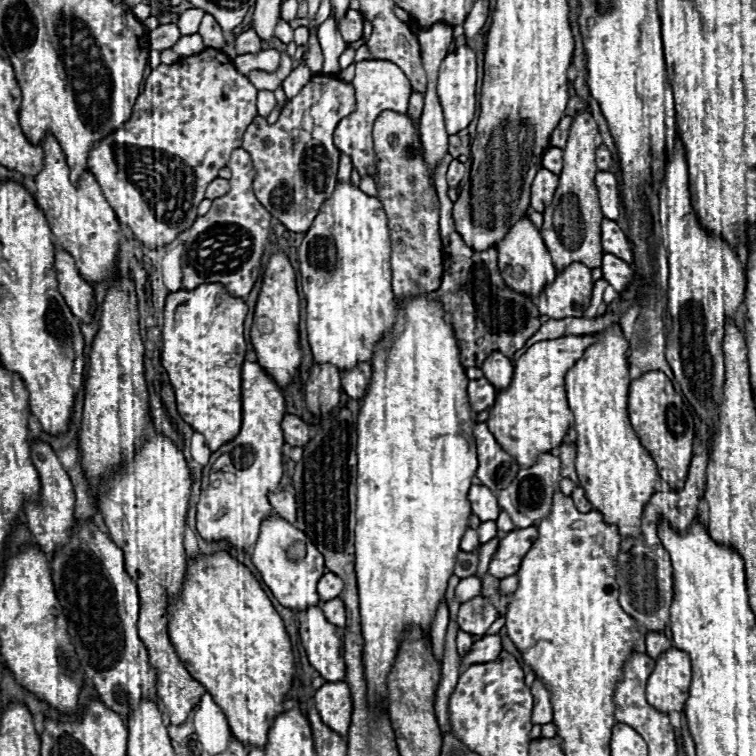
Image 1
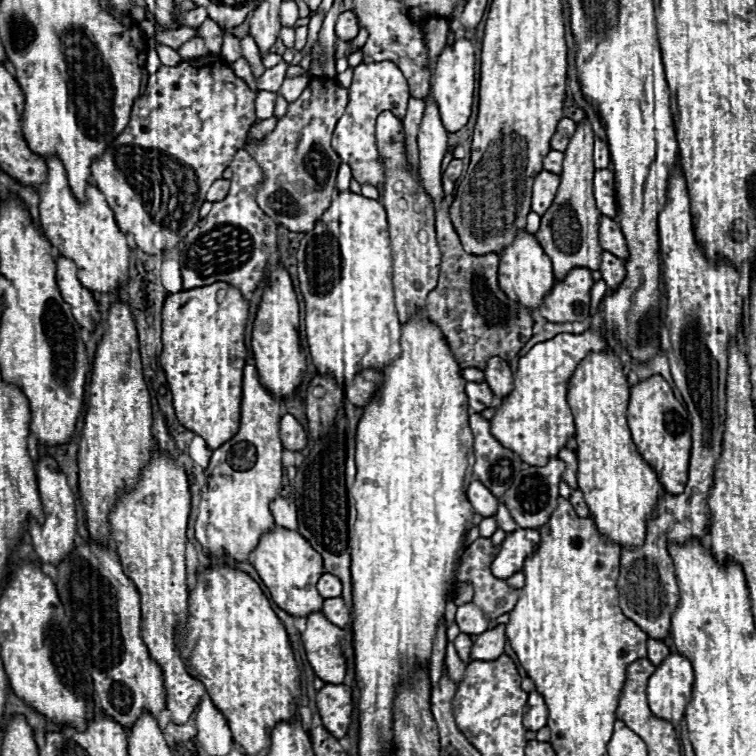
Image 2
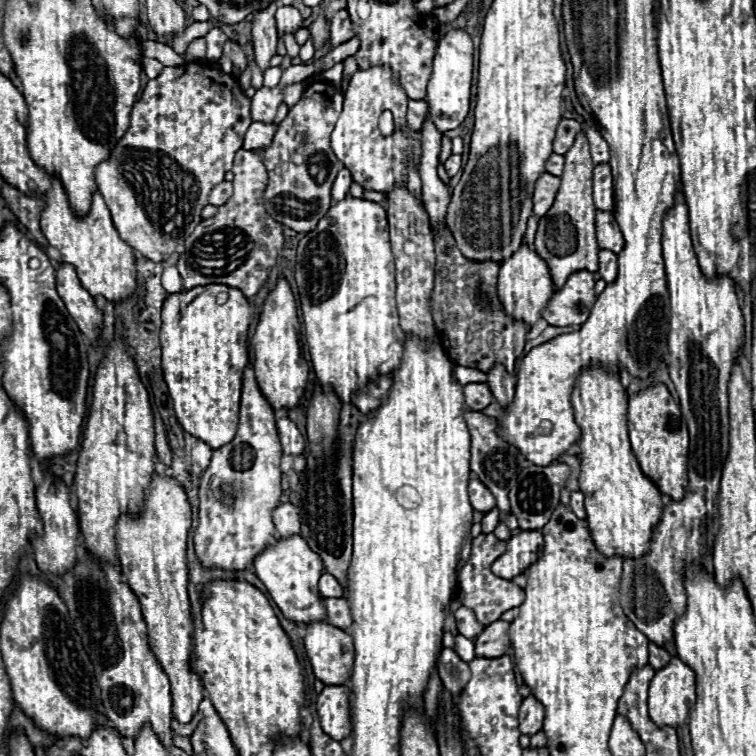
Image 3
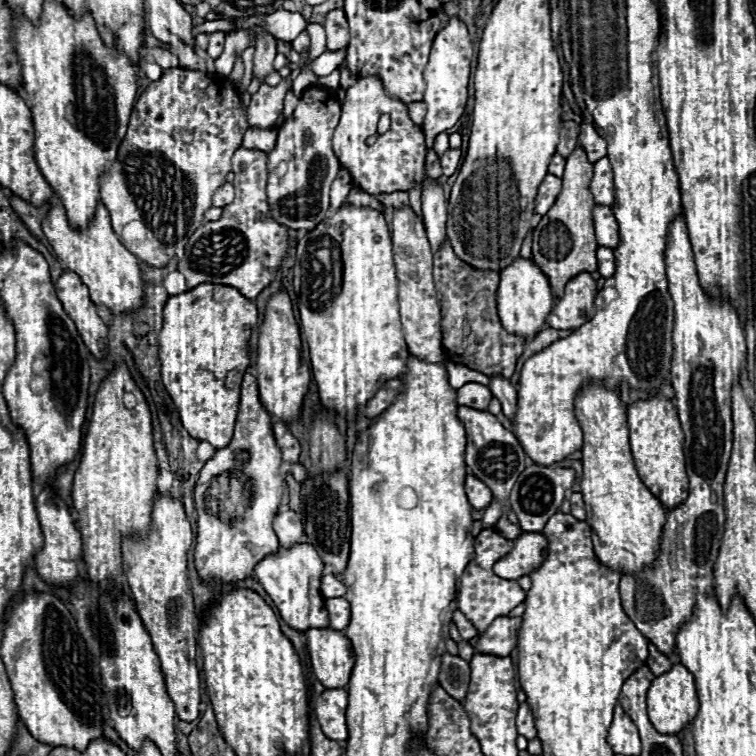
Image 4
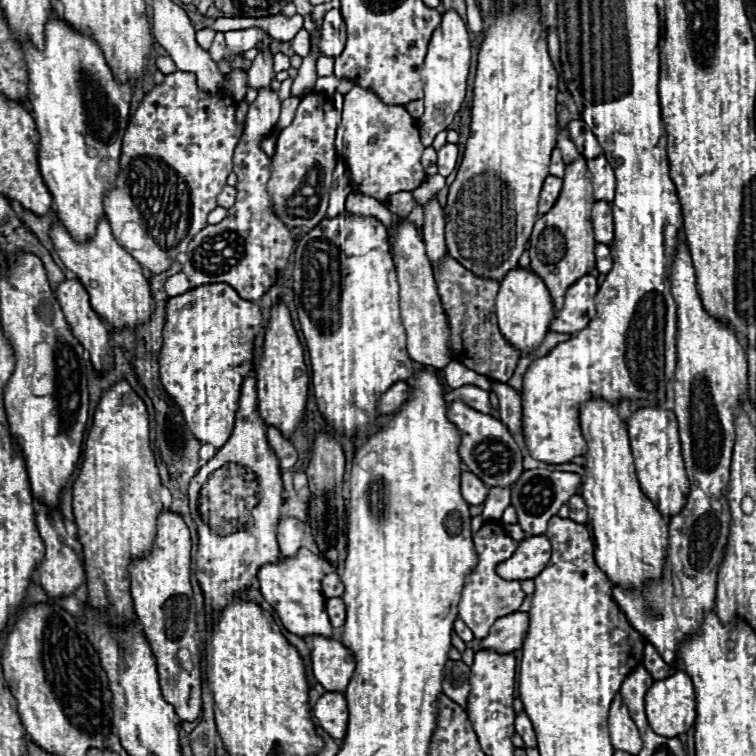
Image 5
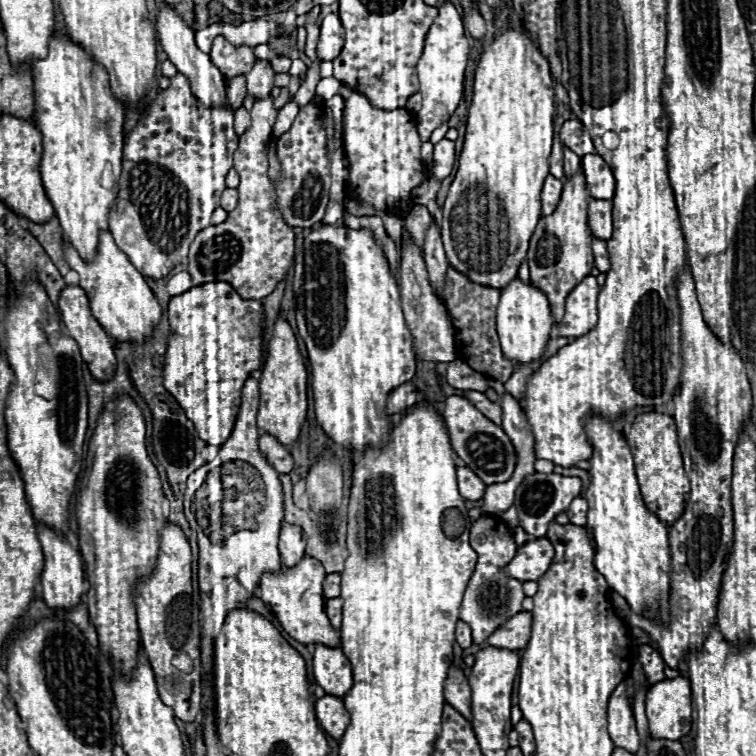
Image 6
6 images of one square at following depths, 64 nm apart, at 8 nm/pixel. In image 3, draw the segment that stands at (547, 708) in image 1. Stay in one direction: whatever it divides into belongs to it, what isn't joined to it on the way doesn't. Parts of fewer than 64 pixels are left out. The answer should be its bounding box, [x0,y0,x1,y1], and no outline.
[520,696,544,734]

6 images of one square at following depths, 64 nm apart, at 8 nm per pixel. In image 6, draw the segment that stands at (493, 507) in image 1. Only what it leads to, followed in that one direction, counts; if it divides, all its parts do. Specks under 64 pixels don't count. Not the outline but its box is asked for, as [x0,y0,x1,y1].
[458,466,486,502]

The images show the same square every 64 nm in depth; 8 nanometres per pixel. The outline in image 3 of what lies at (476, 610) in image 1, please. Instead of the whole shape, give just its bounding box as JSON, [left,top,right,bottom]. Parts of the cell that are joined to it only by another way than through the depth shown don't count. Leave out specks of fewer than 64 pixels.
[456,606,484,638]

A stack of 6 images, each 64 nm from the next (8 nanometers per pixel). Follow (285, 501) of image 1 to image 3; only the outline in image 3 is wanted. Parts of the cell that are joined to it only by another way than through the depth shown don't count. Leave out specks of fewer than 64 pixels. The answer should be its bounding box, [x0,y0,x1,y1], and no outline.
[272,502,300,536]

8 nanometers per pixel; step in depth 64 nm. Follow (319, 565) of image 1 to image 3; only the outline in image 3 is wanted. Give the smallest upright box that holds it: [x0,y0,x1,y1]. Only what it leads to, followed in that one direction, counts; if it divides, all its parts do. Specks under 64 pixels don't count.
[254,536,324,622]

